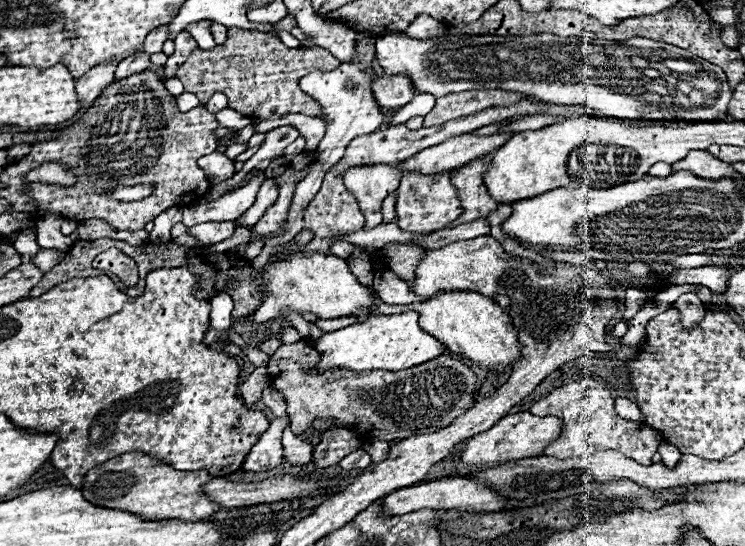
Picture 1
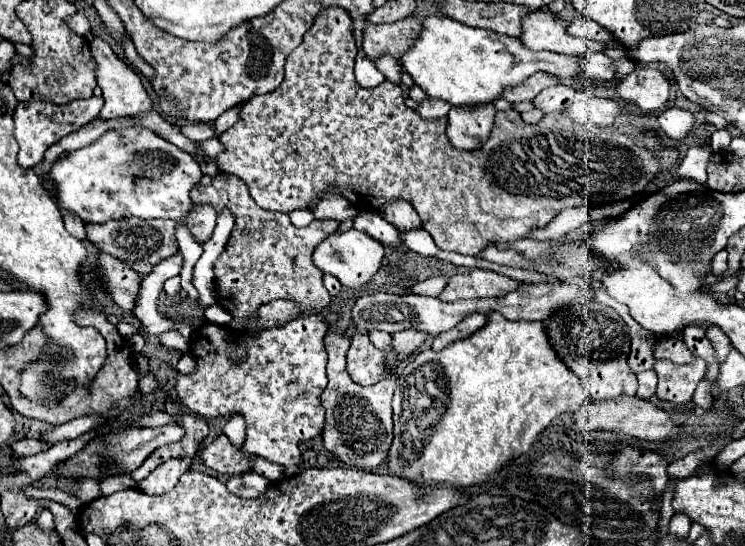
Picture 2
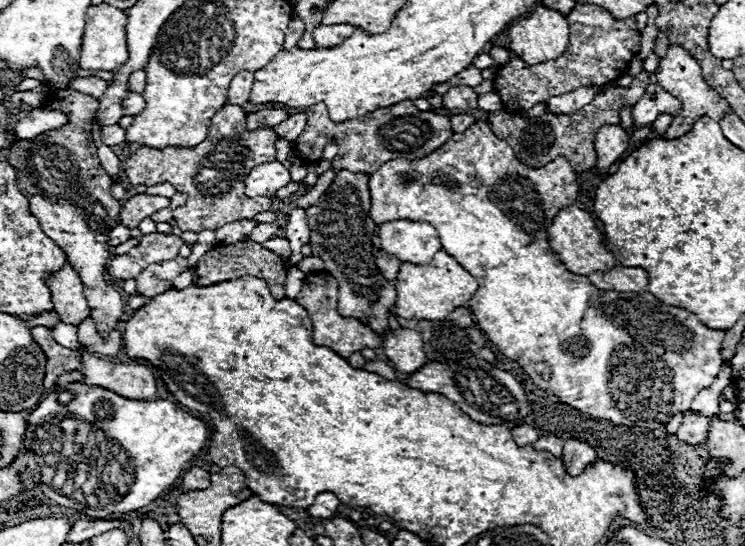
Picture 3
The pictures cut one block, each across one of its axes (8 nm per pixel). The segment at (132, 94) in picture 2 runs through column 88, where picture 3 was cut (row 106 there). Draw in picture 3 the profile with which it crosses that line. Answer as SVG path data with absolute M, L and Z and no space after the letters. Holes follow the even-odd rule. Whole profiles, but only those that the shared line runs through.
M42 106L42 108L34 108L34 110L30 112L30 116L22 118L22 120L14 126L14 134L16 134L20 140L30 140L30 138L36 138L38 134L42 134L42 132L46 132L46 130L62 128L66 122L68 122L68 116L66 116L64 112L50 110L50 108Z

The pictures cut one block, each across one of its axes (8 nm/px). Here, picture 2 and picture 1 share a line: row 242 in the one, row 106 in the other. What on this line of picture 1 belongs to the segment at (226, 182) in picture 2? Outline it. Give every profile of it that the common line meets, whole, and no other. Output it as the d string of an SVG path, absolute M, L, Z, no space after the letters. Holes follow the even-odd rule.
M228 28L228 40L212 50L194 48L188 60L178 68L176 78L184 82L184 88L196 94L202 104L214 94L224 92L228 96L228 108L262 120L282 118L284 114L308 114L318 116L320 106L298 86L300 78L312 70L334 70L340 62L322 48L286 48L280 38L258 32Z

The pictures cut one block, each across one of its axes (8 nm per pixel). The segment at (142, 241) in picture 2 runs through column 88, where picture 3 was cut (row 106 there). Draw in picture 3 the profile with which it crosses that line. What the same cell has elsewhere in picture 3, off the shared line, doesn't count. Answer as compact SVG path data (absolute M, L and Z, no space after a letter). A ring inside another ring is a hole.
M226 102L226 106L220 108L220 112L216 112L216 116L212 118L208 138L204 140L204 144L198 144L196 148L166 150L142 146L124 162L124 172L134 186L170 182L178 192L188 196L186 206L174 210L174 220L180 226L180 230L196 234L202 230L218 230L224 224L242 218L250 220L256 214L272 208L270 198L244 196L246 200L238 200L234 196L244 194L244 180L256 164L262 164L264 160L276 160L276 140L278 136L272 128L248 130L244 108Z

